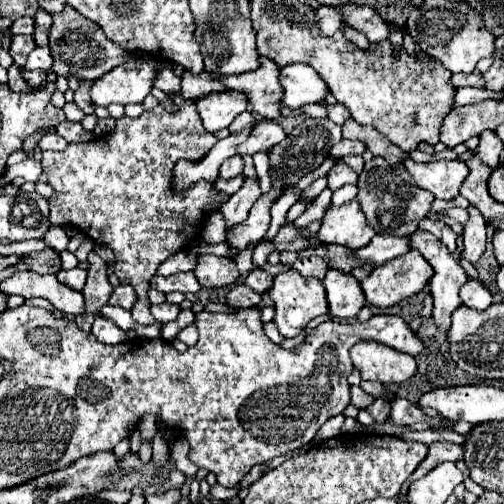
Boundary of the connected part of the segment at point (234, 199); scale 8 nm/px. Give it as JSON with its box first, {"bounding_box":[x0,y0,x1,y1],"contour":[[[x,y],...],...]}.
{"bounding_box":[221,179,261,229],"contour":[[[245,179],[245,185],[235,193],[231,195],[229,201],[225,201],[221,205],[221,215],[225,219],[225,227],[231,229],[233,225],[239,225],[247,219],[249,215],[249,209],[253,207],[253,203],[257,201],[257,197],[261,195],[259,191],[259,181],[251,181],[251,179]]]}

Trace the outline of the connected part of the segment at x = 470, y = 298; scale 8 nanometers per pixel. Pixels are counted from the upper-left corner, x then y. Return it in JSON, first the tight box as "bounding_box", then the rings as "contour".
{"bounding_box":[461,281,493,311],"contour":[[[467,281],[461,289],[461,299],[467,307],[473,307],[473,309],[479,309],[479,311],[485,311],[493,303],[489,289],[485,289],[479,281]]]}

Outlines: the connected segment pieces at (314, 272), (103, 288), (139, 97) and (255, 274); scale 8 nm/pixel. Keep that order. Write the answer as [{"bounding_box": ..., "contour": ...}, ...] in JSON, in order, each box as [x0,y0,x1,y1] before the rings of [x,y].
[{"bounding_box":[293,257,327,279],"contour":[[[305,257],[301,261],[295,261],[293,269],[297,269],[303,277],[317,277],[317,279],[323,279],[327,273],[327,265],[321,257]]]},{"bounding_box":[75,253,113,331],"contour":[[[89,253],[89,277],[87,277],[87,285],[83,289],[83,297],[85,297],[85,305],[87,305],[87,313],[77,315],[75,323],[83,329],[83,331],[91,331],[95,313],[101,311],[103,305],[107,305],[111,293],[113,293],[113,285],[107,279],[107,263],[95,253]]]},{"bounding_box":[93,57,161,107],"contour":[[[129,57],[129,61],[125,61],[117,69],[111,69],[93,83],[93,103],[101,107],[107,107],[111,103],[141,103],[151,93],[161,65],[161,61],[151,57]]]},{"bounding_box":[245,269,273,293],"contour":[[[253,269],[247,275],[245,285],[249,285],[251,289],[255,289],[257,293],[267,293],[273,287],[273,277],[267,271],[263,271],[263,269]]]}]

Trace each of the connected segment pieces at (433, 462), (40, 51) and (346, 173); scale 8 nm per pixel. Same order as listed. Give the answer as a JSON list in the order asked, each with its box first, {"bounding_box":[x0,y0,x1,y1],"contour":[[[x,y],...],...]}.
[{"bounding_box":[399,443,463,497],"contour":[[[433,443],[429,447],[429,457],[425,457],[425,461],[421,461],[421,465],[415,469],[415,473],[412,473],[409,478],[403,483],[399,495],[404,497],[407,494],[407,490],[413,481],[425,477],[431,469],[435,469],[437,465],[445,463],[445,461],[463,461],[463,447],[459,445],[453,445],[453,443]]]},{"bounding_box":[25,47,53,71],"contour":[[[37,47],[29,55],[25,69],[43,69],[43,71],[49,71],[51,65],[53,65],[53,55],[51,55],[49,47]]]},{"bounding_box":[327,161,357,191],"contour":[[[337,161],[337,163],[331,167],[331,171],[327,173],[327,187],[329,187],[331,191],[335,191],[335,189],[339,189],[339,187],[343,187],[345,184],[356,183],[357,173],[355,173],[349,165],[345,165],[343,161]]]}]

